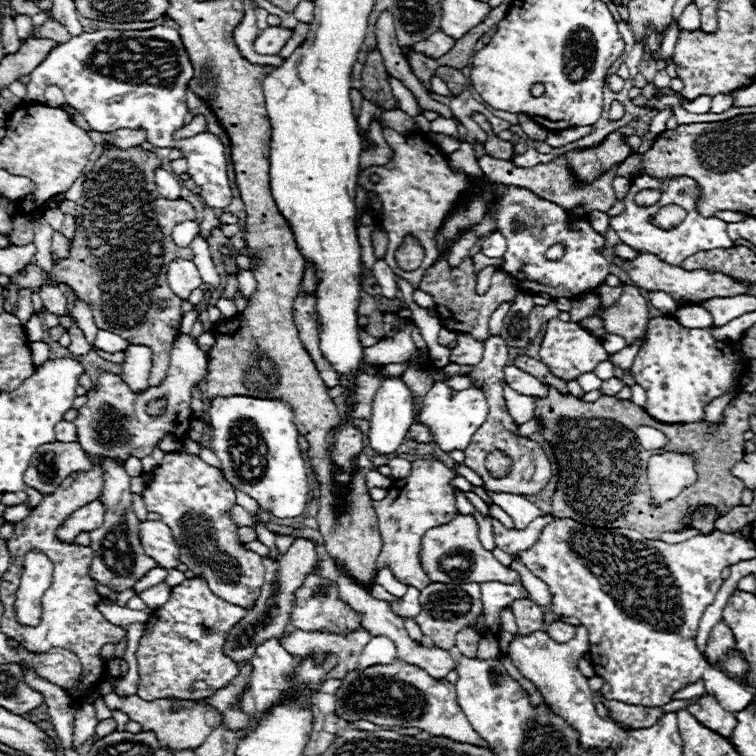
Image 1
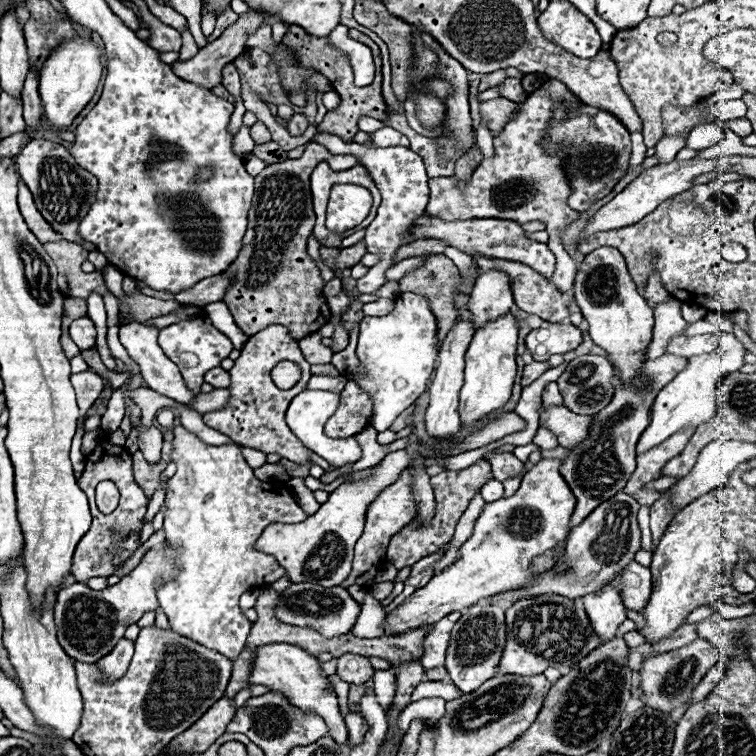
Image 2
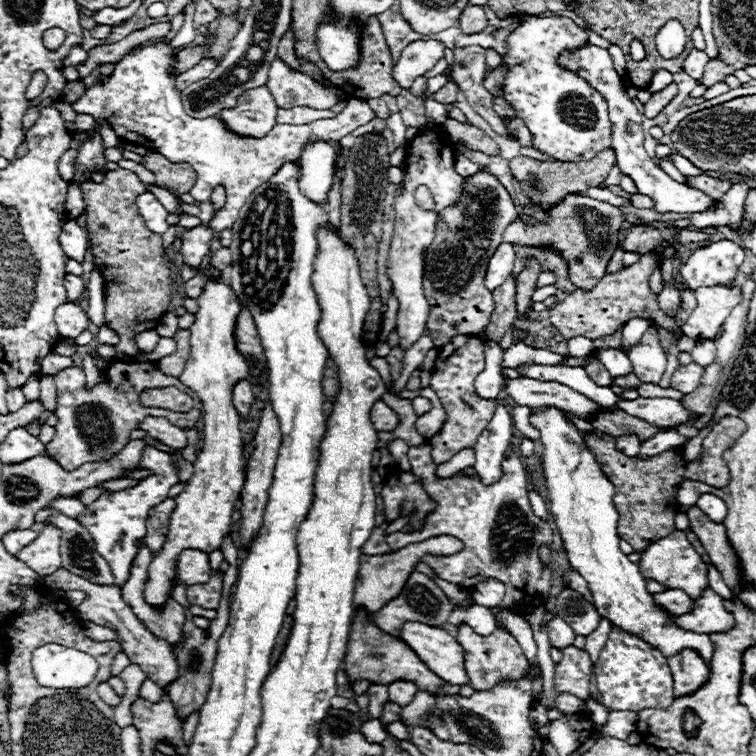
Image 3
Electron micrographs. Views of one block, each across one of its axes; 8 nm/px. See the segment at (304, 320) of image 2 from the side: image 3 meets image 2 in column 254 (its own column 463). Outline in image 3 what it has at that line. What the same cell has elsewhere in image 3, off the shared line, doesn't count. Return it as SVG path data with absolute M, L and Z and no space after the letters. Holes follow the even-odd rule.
M476 172L464 178L464 192L456 206L440 212L436 236L426 250L424 296L430 304L428 332L434 346L442 348L456 334L480 334L494 312L492 292L484 286L488 262L504 242L504 230L516 218L516 208L506 188L490 172Z

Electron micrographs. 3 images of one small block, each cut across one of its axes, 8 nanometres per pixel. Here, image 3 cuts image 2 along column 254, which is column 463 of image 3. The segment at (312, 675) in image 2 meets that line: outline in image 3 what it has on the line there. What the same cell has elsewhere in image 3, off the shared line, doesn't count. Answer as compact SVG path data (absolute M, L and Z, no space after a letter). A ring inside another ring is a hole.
M406 622L398 638L402 638L438 678L458 686L470 682L464 668L464 650L444 628Z

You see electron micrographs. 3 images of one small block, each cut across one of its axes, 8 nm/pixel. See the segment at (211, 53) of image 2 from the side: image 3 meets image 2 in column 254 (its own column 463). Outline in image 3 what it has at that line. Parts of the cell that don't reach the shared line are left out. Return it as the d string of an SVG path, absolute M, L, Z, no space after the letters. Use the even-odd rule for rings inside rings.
M466 6L460 16L460 26L466 34L476 34L486 28L486 12L482 6Z

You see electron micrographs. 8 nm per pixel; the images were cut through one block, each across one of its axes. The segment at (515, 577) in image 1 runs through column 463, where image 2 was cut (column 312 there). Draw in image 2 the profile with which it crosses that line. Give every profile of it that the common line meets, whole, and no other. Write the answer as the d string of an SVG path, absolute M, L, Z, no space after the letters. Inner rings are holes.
M406 450L386 454L384 460L376 466L374 478L370 478L370 482L340 484L318 508L318 512L306 518L306 522L270 524L256 540L254 548L274 556L286 570L290 582L318 582L320 586L340 586L352 570L354 542L362 534L362 514L366 512L366 502L370 502L370 498L374 498L374 494L382 490L382 486L394 482L402 468L408 468L408 462L410 456L406 454Z

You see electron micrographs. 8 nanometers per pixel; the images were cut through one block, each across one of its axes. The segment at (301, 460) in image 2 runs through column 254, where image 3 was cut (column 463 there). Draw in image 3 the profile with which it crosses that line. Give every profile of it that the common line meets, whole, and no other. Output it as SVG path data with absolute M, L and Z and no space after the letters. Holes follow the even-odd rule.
M458 334L446 346L440 348L430 378L430 388L438 394L446 410L446 422L442 430L436 436L428 438L428 442L432 444L432 460L436 464L448 462L454 454L458 454L464 448L474 448L478 436L494 418L498 400L484 400L474 390L474 378L482 370L484 370L484 342L476 334Z

